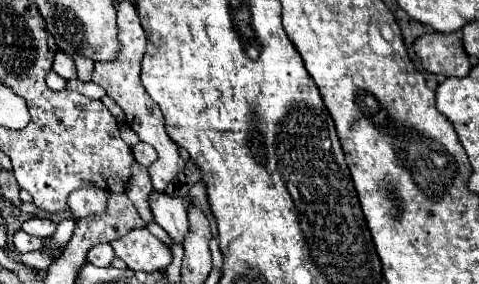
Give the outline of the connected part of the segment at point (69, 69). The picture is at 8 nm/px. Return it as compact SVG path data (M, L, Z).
M57 51L55 55L55 61L53 61L53 71L65 79L75 79L77 77L77 69L75 69L75 63L73 59L63 53L63 51Z

